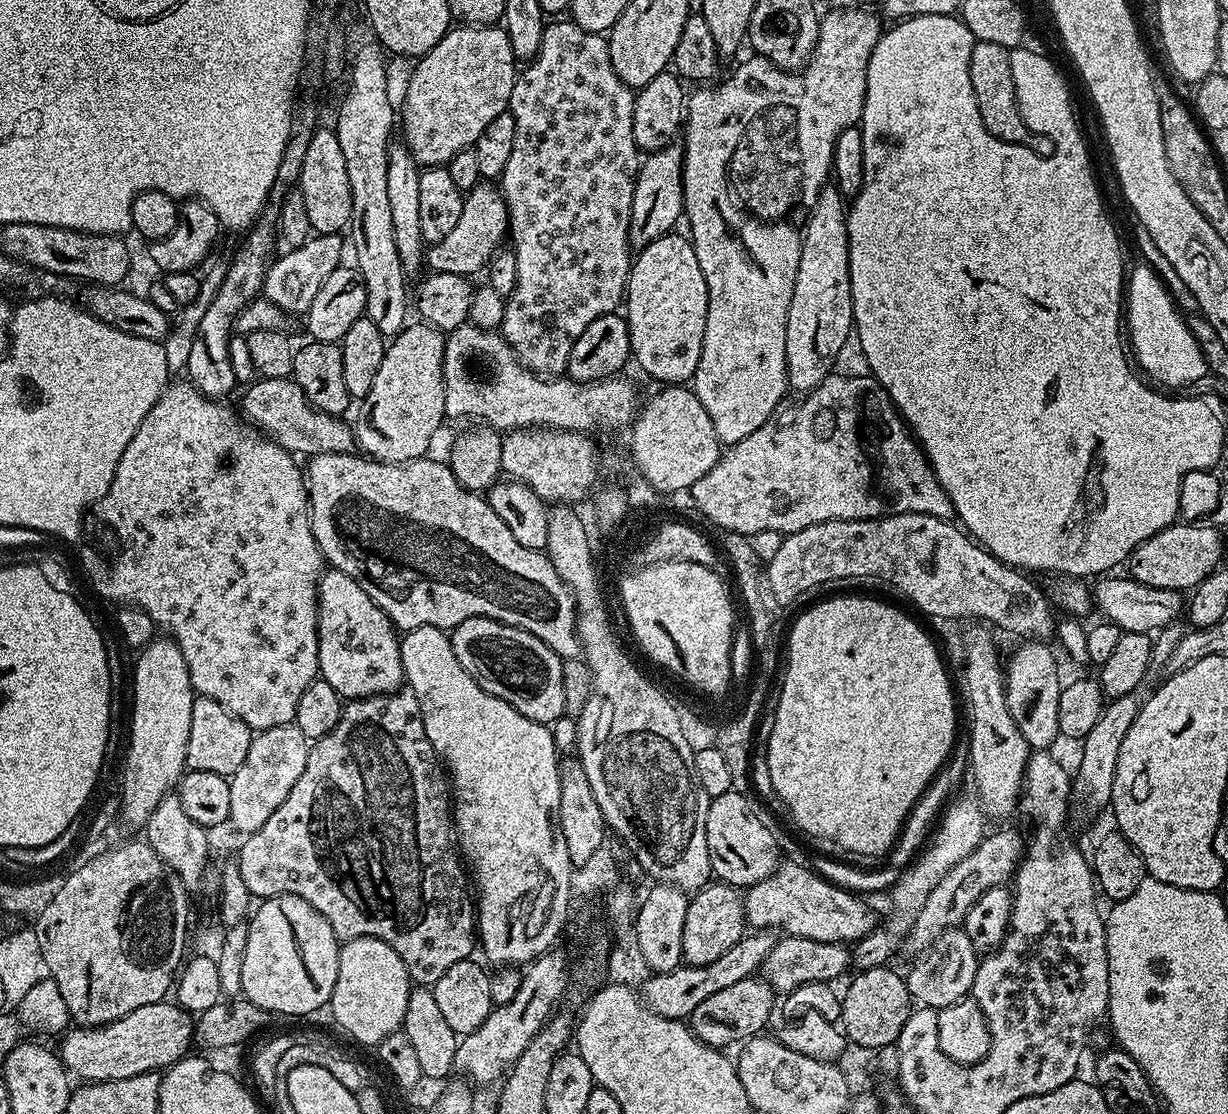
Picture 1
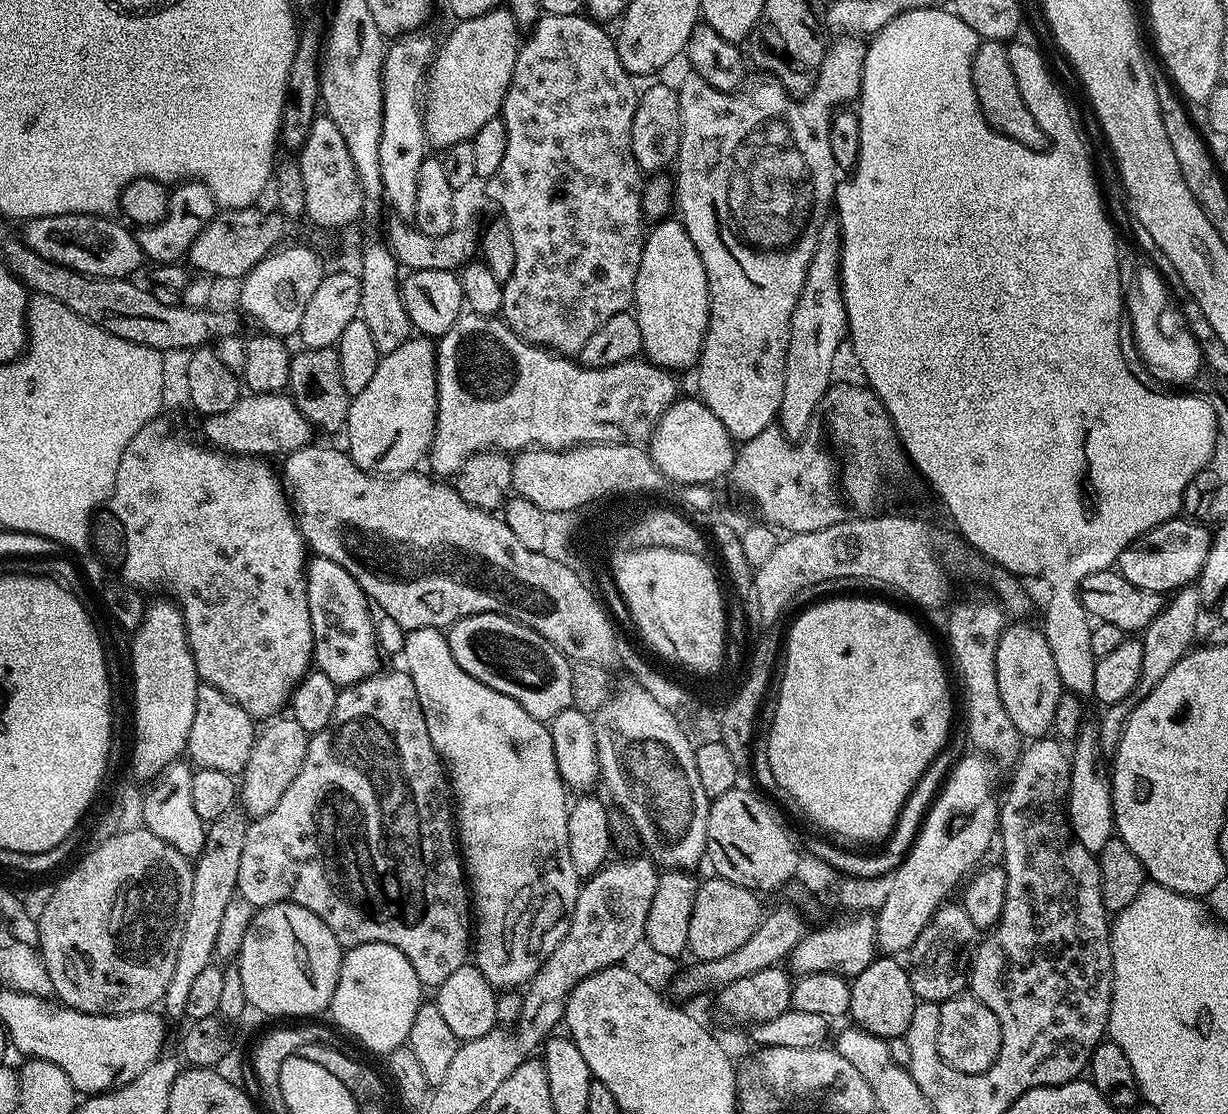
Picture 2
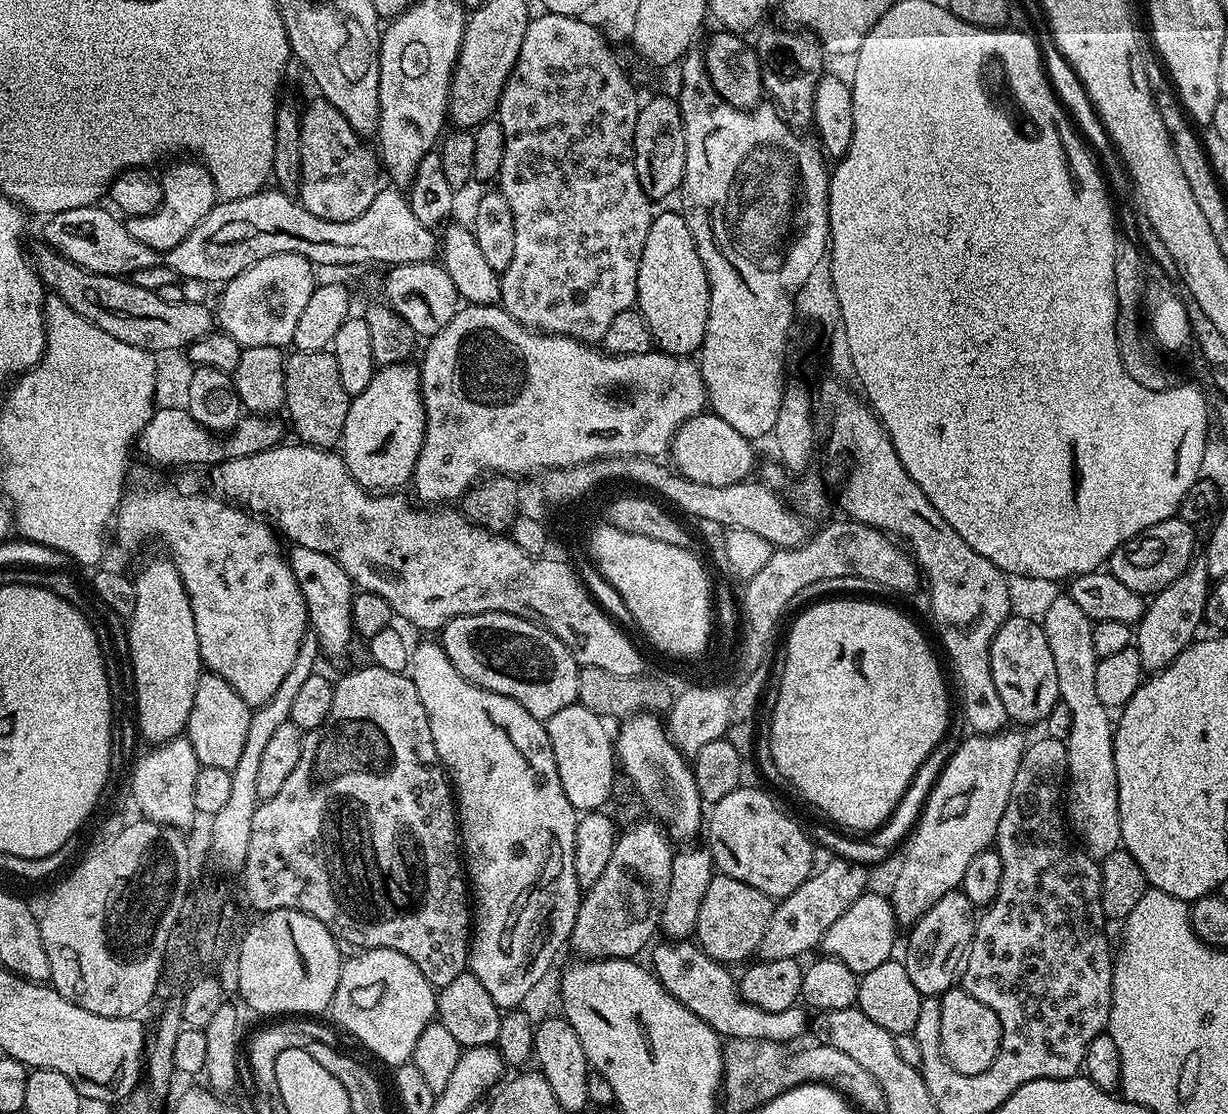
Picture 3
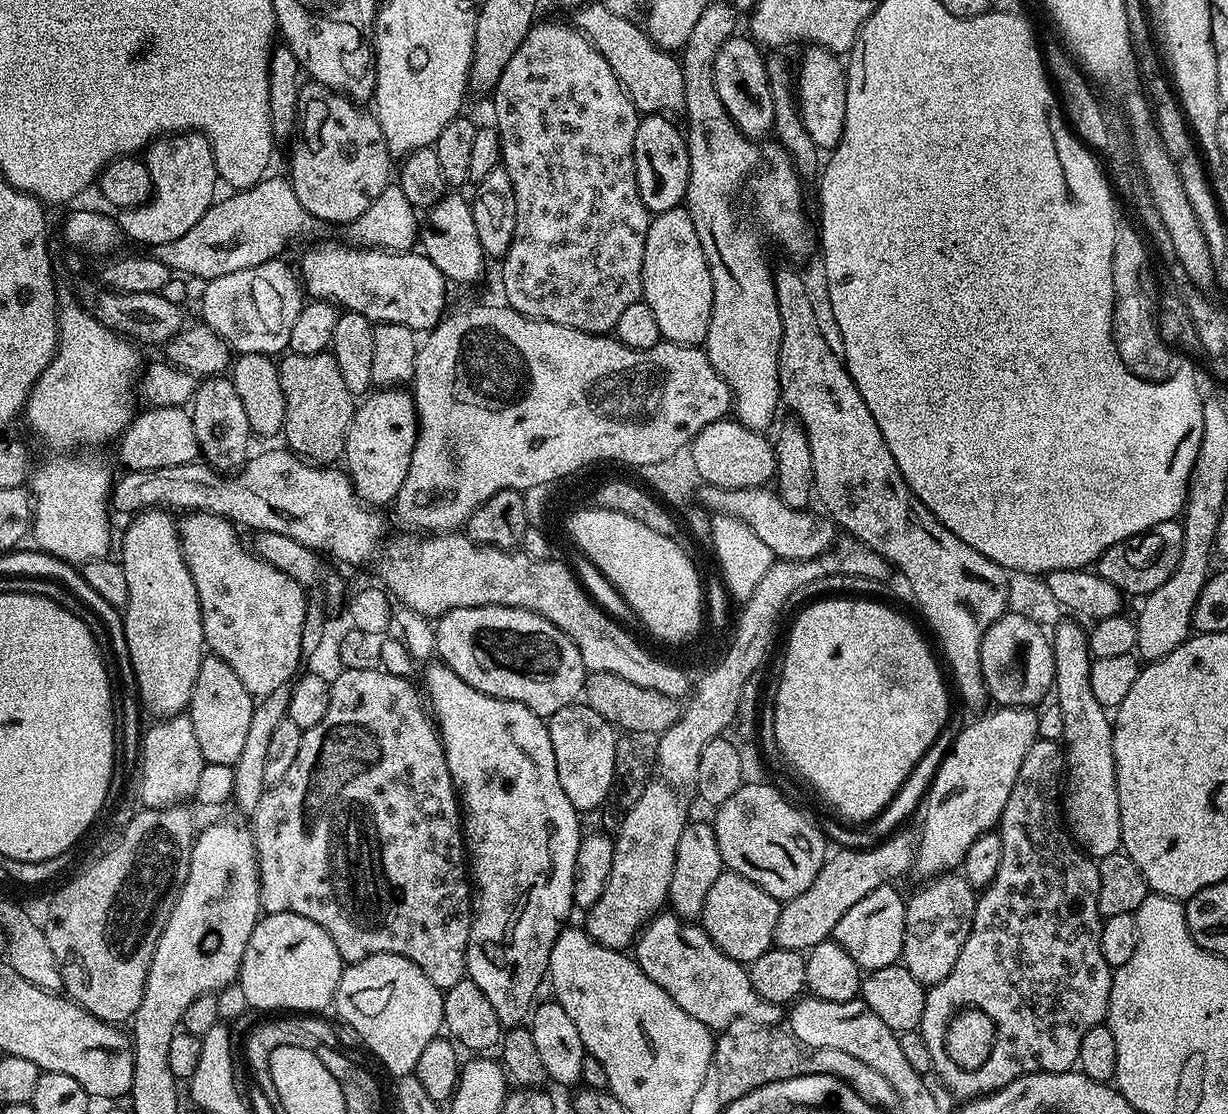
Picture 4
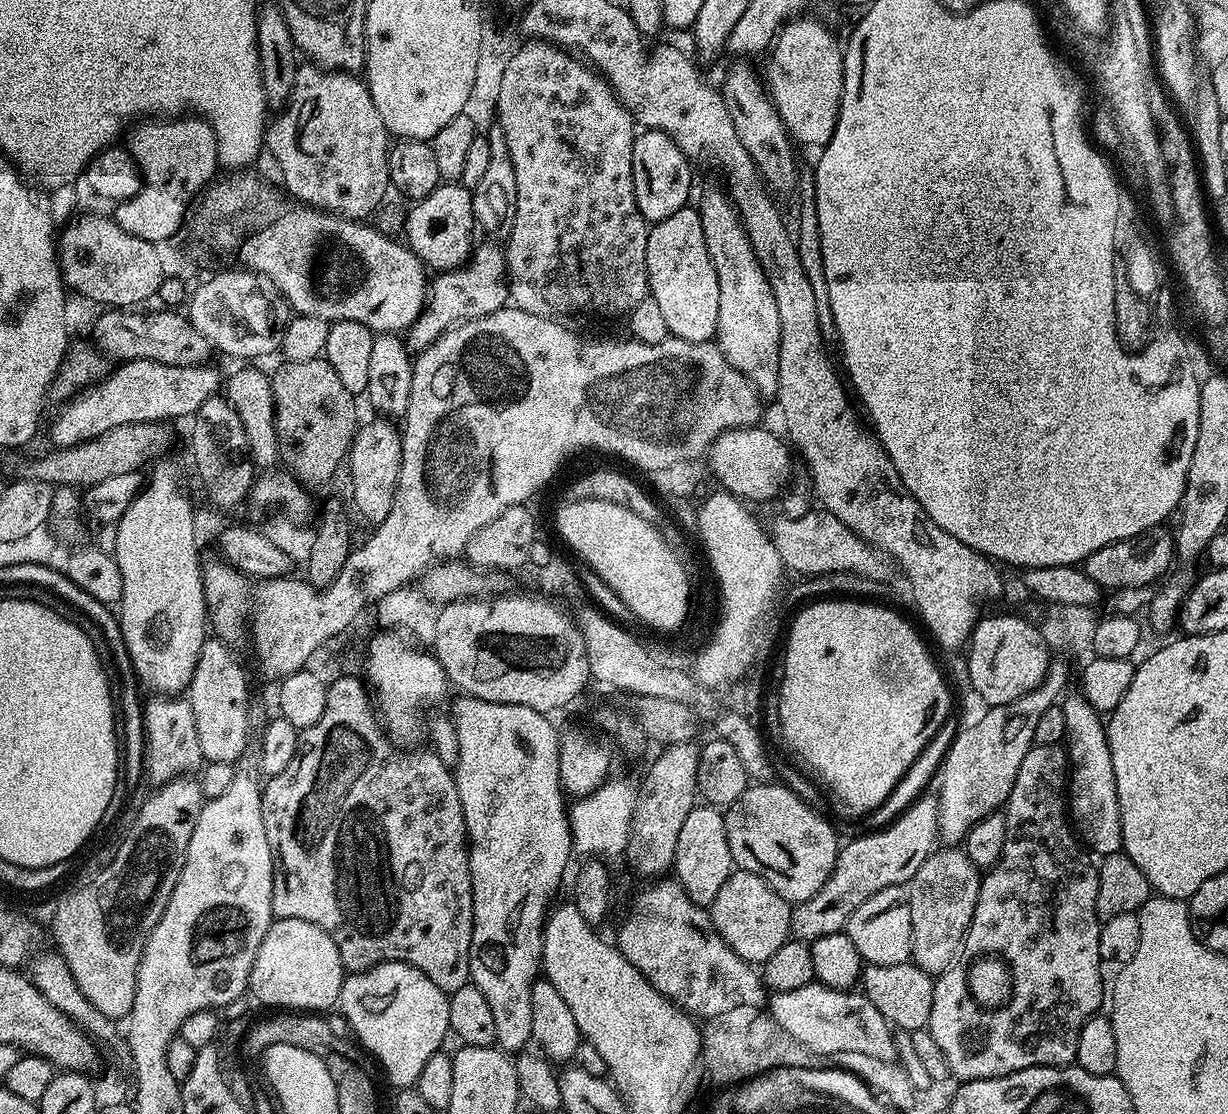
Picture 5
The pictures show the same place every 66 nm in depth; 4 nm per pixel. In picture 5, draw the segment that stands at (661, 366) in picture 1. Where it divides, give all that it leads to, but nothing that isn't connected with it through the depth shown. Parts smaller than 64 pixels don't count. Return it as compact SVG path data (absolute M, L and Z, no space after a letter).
M685 206L682 210L674 210L670 218L662 218L649 227L646 274L648 294L654 298L654 302L658 302L668 331L675 339L697 344L715 337L718 324L718 274L714 270L714 262L710 262L710 250L706 250L706 234L702 234L702 220L695 207Z

